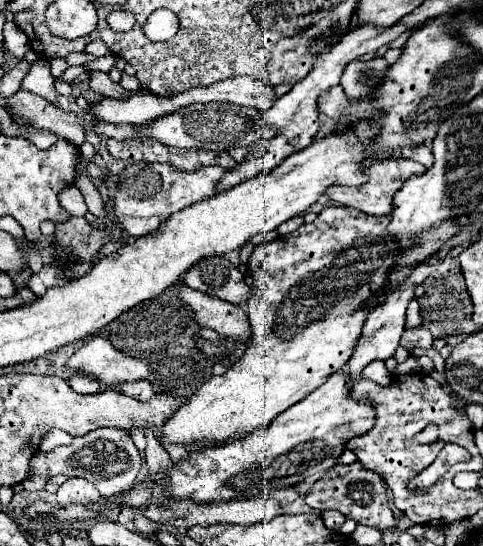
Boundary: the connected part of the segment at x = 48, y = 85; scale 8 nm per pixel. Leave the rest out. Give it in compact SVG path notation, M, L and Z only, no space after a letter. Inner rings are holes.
M39 59L31 65L29 73L25 75L23 83L21 83L21 89L25 91L33 91L41 97L45 97L47 101L55 103L57 101L57 91L55 91L55 79L51 77L49 73L49 61L47 59Z

